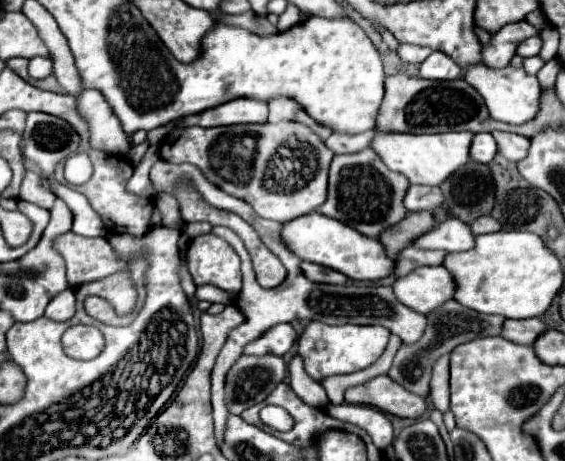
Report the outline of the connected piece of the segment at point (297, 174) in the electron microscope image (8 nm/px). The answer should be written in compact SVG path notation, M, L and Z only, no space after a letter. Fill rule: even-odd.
M296 122L238 124L236 140L224 140L224 136L224 128L176 128L164 138L160 156L168 162L196 164L208 182L222 188L226 194L246 200L256 214L268 220L290 222L314 212L318 206L324 204L328 164L334 158L334 152L328 150L326 144L308 126ZM296 140L300 140L300 144ZM286 142L290 142L290 168L272 170L272 156Z

